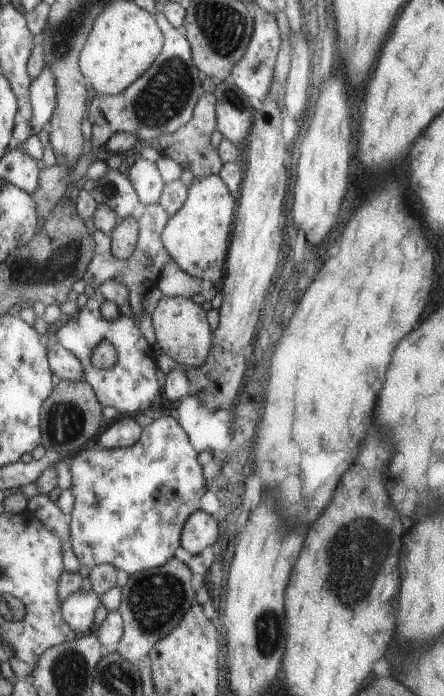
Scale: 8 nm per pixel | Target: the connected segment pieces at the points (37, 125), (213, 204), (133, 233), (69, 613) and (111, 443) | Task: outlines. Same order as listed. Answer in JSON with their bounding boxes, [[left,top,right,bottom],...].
[[28,64,58,134],[161,175,236,285],[109,216,139,260],[63,590,101,636],[94,416,142,450]]

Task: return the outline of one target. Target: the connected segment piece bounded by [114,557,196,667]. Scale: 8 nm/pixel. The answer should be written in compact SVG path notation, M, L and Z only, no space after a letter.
M176 557L155 569L148 568L129 575L122 587L118 608L123 618L123 635L114 648L118 654L140 667L140 660L146 659L146 654L150 653L156 642L167 637L179 625L196 603L196 594L190 583L192 574L191 567Z

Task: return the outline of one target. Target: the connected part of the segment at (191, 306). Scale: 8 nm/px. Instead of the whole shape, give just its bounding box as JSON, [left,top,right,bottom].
[151,295,212,368]

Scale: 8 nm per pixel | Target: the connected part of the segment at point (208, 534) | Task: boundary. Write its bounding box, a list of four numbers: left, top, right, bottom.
[180,511,220,556]

